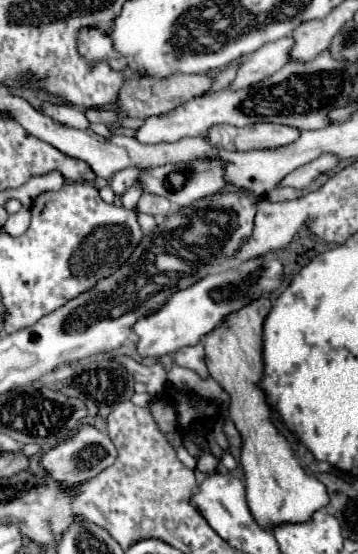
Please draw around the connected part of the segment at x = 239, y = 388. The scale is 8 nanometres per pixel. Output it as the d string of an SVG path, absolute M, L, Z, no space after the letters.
M261 297L257 303L229 315L217 331L203 339L209 375L229 395L229 419L243 439L241 465L247 477L247 507L263 529L273 529L283 523L307 523L315 511L329 503L327 487L301 467L291 443L273 425L273 409L267 403L265 391L259 387L263 379L263 321L269 311L271 301Z

